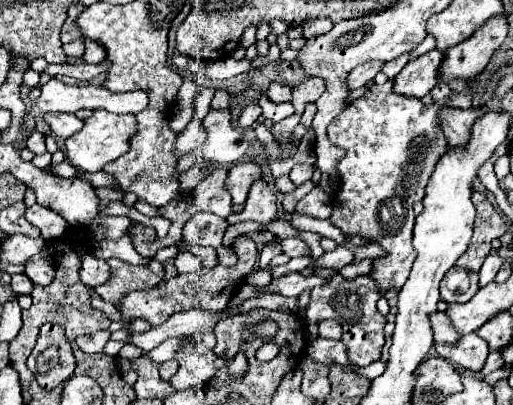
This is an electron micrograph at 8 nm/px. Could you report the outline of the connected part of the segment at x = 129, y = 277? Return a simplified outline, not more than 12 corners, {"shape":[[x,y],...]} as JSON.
{"shape":[[110,257],[110,279],[96,293],[114,305],[124,291],[156,287],[164,267]]}

